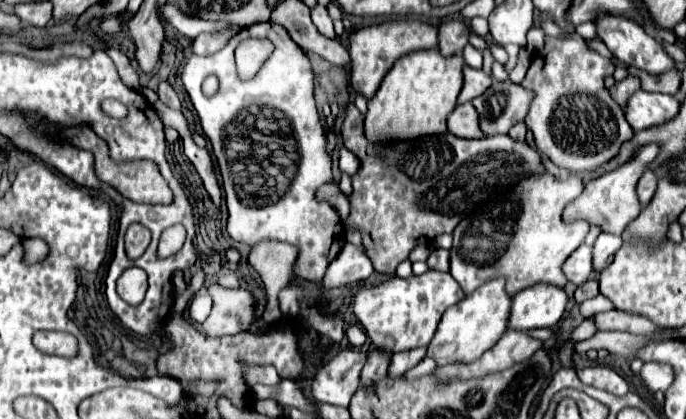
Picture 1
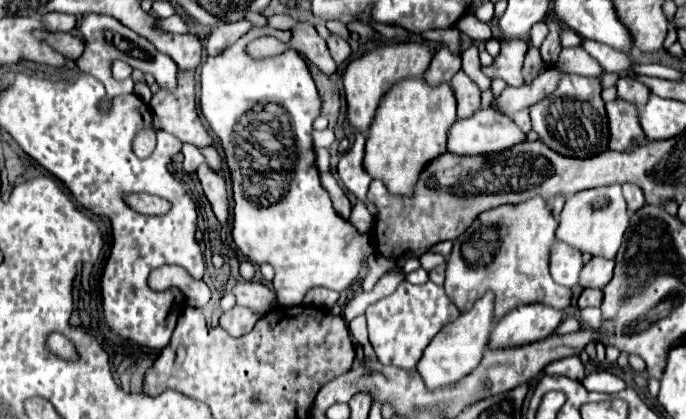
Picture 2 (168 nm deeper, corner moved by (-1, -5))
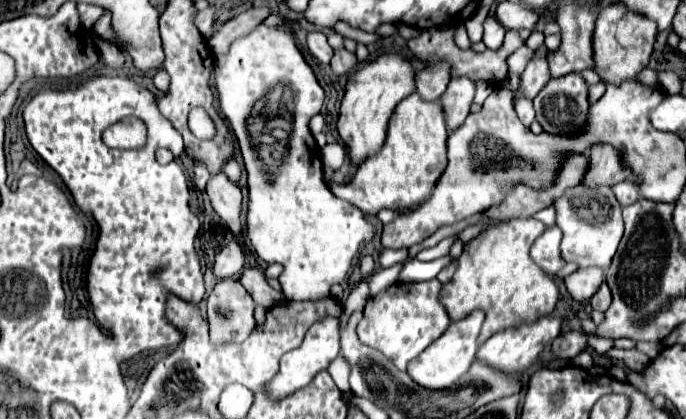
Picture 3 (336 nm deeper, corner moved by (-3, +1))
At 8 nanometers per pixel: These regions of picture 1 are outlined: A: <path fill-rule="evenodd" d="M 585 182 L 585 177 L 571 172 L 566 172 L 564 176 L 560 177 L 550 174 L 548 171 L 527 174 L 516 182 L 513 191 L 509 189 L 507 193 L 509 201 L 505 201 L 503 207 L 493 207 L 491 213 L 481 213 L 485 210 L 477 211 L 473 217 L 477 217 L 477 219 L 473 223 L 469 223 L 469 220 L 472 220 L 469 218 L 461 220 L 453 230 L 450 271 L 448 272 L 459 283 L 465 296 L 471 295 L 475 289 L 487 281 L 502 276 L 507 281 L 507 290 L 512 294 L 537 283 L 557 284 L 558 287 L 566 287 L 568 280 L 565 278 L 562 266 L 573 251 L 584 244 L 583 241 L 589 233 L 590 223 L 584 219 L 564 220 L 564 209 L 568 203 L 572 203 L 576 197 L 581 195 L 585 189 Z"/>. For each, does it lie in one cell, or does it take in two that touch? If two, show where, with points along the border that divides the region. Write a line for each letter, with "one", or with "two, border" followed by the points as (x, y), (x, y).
A: one

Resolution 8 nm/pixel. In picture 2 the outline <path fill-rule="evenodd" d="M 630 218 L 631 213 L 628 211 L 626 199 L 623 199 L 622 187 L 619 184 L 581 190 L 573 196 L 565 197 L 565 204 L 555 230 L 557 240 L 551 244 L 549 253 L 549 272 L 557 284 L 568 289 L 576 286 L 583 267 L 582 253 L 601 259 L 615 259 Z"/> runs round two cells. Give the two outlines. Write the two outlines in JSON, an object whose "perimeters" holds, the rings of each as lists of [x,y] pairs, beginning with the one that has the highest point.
{"perimeters":[[[[621,185],[581,190],[573,196],[565,197],[555,237],[580,253],[588,253],[601,259],[615,259],[630,218],[631,213],[628,211],[626,199],[623,199]]],[[[555,240],[554,244],[551,244],[549,272],[557,284],[568,289],[576,286],[582,267],[582,253],[580,251],[563,244],[561,240]]]]}

